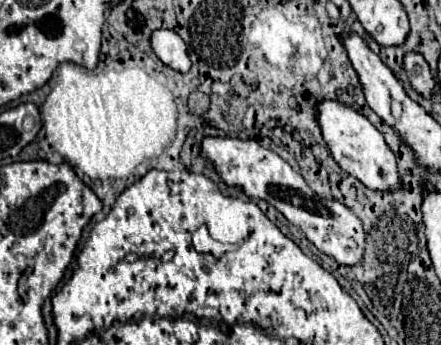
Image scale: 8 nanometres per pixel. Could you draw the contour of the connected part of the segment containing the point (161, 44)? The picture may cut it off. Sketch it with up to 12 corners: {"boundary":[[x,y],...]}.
{"boundary":[[168,29],[152,33],[154,53],[180,73],[190,71],[188,47]]}

